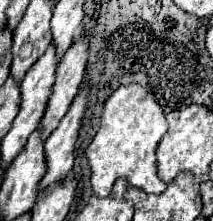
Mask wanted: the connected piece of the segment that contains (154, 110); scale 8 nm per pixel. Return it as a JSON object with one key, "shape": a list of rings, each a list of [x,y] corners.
{"shape":[[[130,83],[118,87],[104,103],[100,129],[86,149],[88,165],[92,171],[92,191],[96,197],[106,197],[118,177],[124,177],[128,185],[138,187],[146,193],[162,193],[166,185],[156,173],[156,145],[168,131],[168,123],[162,107],[154,95],[142,85]]]}

